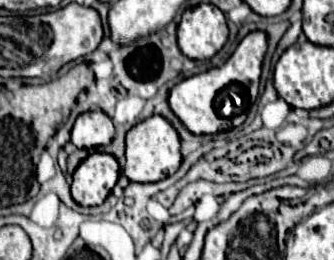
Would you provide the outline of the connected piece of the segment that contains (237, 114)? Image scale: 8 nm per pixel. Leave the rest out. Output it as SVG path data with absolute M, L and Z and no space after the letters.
M262 31L248 33L222 67L214 67L204 73L186 77L178 85L174 85L168 95L170 109L194 135L214 135L242 125L250 105L258 99L258 81L264 53L266 35Z

